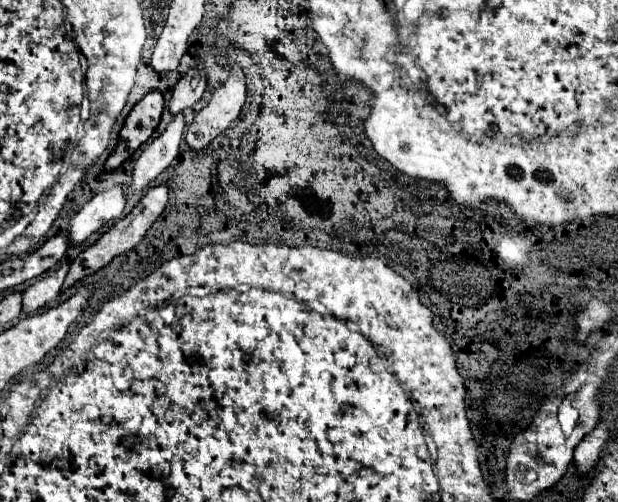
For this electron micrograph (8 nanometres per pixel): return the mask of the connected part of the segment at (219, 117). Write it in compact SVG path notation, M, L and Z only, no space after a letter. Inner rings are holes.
M233 65L231 75L221 89L217 89L211 101L195 115L187 129L185 141L193 151L203 151L217 135L221 135L231 121L241 113L245 101L245 75L239 65Z

